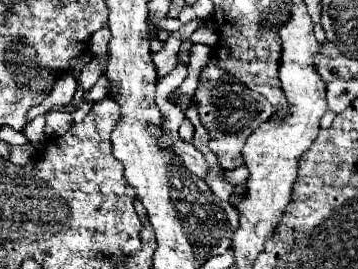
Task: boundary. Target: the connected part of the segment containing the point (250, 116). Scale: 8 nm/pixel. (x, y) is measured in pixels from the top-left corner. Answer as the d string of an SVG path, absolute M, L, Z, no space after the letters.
M211 61L201 71L201 81L199 81L199 87L195 91L195 99L197 99L197 109L201 115L201 121L211 135L209 149L217 155L221 167L231 171L231 169L243 165L241 149L243 149L247 137L251 135L251 131L257 125L261 125L263 121L267 121L269 117L275 115L275 107L263 95L259 95L243 85L229 83L227 75L229 75L227 71L219 69L219 63Z

